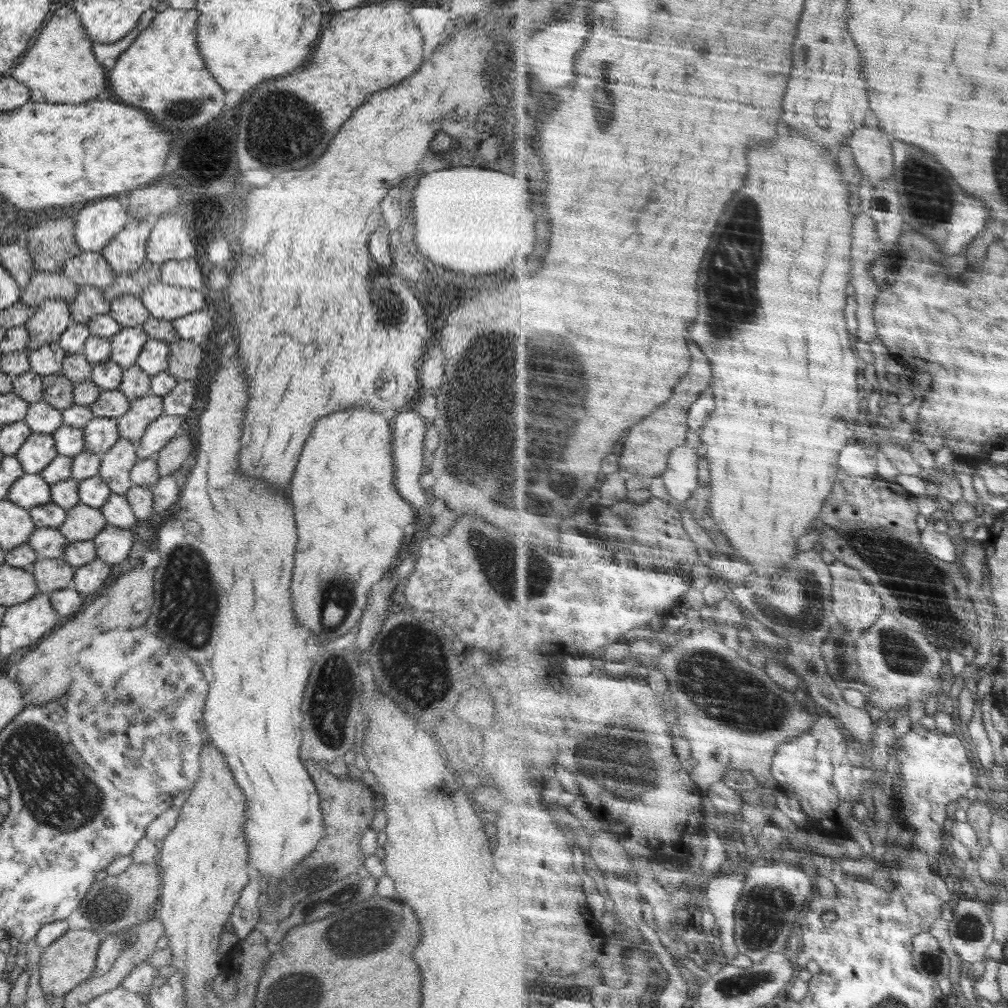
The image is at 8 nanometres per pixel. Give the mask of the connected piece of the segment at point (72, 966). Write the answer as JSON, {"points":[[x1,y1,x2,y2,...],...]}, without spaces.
{"points":[[68,929,50,946,42,949,39,961,41,989,45,994,54,996,66,995,76,985,86,981,94,972,97,952,103,935,96,930]]}

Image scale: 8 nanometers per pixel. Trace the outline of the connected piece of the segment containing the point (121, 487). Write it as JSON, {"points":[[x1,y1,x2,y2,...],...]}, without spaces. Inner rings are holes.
{"points":[[118,437,114,446,101,455,99,475,110,487,112,493,125,496,134,484,130,471,140,458,135,453,136,445,125,438]]}

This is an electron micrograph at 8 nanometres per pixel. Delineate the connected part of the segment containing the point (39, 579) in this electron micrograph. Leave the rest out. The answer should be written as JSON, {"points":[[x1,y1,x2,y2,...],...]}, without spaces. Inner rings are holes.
{"points":[[38,558,37,562,30,566,39,593,48,594,72,588,75,569,63,559]]}

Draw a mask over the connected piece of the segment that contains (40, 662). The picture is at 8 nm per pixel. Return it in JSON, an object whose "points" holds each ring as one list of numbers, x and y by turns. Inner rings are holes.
{"points":[[136,564,132,567,130,572,122,574,120,577,116,578,114,582,110,585,110,588,104,590,102,596,98,596,91,604,88,604,82,610,82,612,77,611,76,616,72,618,71,621,66,621,53,629,51,633,43,637,35,646,32,651,29,651,26,656,24,656,20,662,18,662,18,674,16,674,15,680,20,685,21,692,23,692,24,700,27,702,26,705,30,704,48,704,49,702,54,702,57,699,63,699,67,694,69,689,72,673,74,667,78,666,78,654,86,646,88,646,94,639,94,637,104,631,112,630,119,626,120,628,126,628,130,624,130,628,138,628,138,626,144,626,146,618,152,614,150,612,151,606,154,602,154,573,155,568,144,569,143,565],[140,602,142,608,136,610,134,604]]}

